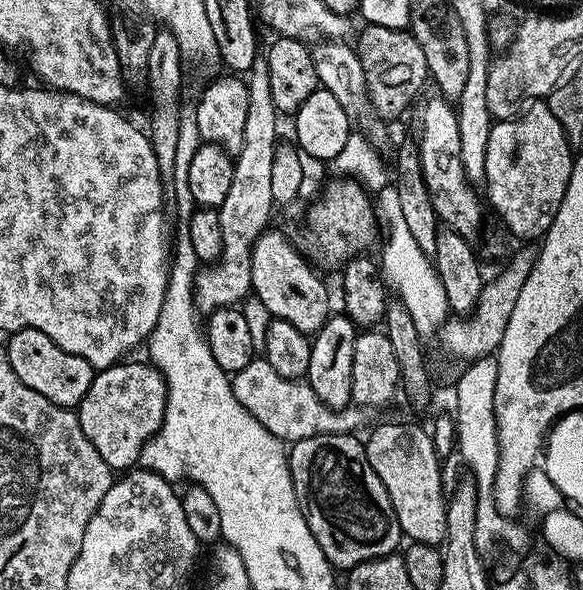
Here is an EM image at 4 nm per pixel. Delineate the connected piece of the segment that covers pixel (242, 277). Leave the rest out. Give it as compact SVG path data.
M256 58L246 82L250 105L246 109L246 130L242 136L242 149L234 156L234 181L230 181L230 193L226 193L226 201L222 201L218 208L222 225L221 255L211 265L201 266L194 281L196 310L200 313L235 307L249 298L252 290L250 261L254 241L269 228L271 223L268 222L272 219L272 211L274 212L272 171L274 153L278 146L276 130L279 129L282 119L274 105L274 97L270 97L267 58Z

